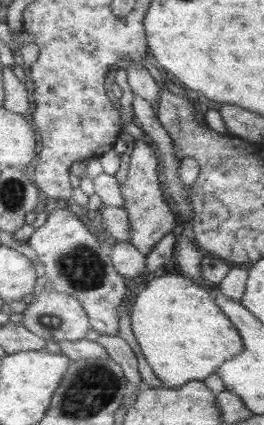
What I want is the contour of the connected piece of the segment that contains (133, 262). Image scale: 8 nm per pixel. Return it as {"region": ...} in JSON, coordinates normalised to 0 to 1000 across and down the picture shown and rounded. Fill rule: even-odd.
{"region":[[[424,567],[417,602],[432,626],[466,652],[527,652],[557,624],[557,598],[511,581],[492,567]]]}

